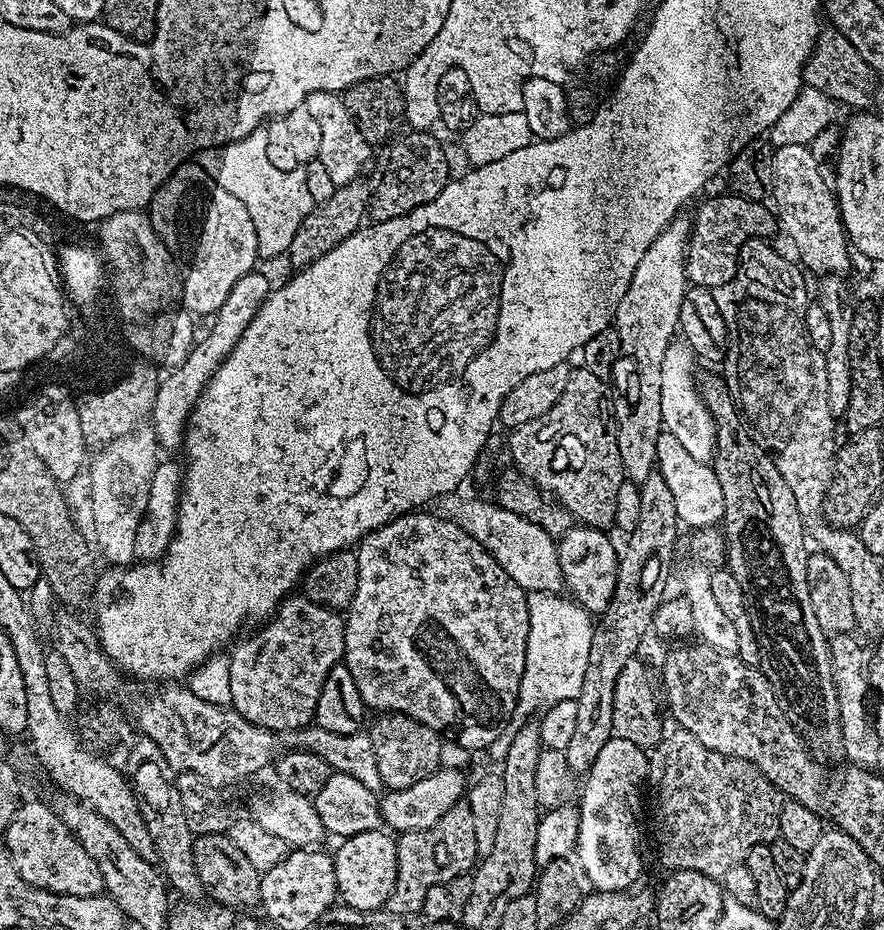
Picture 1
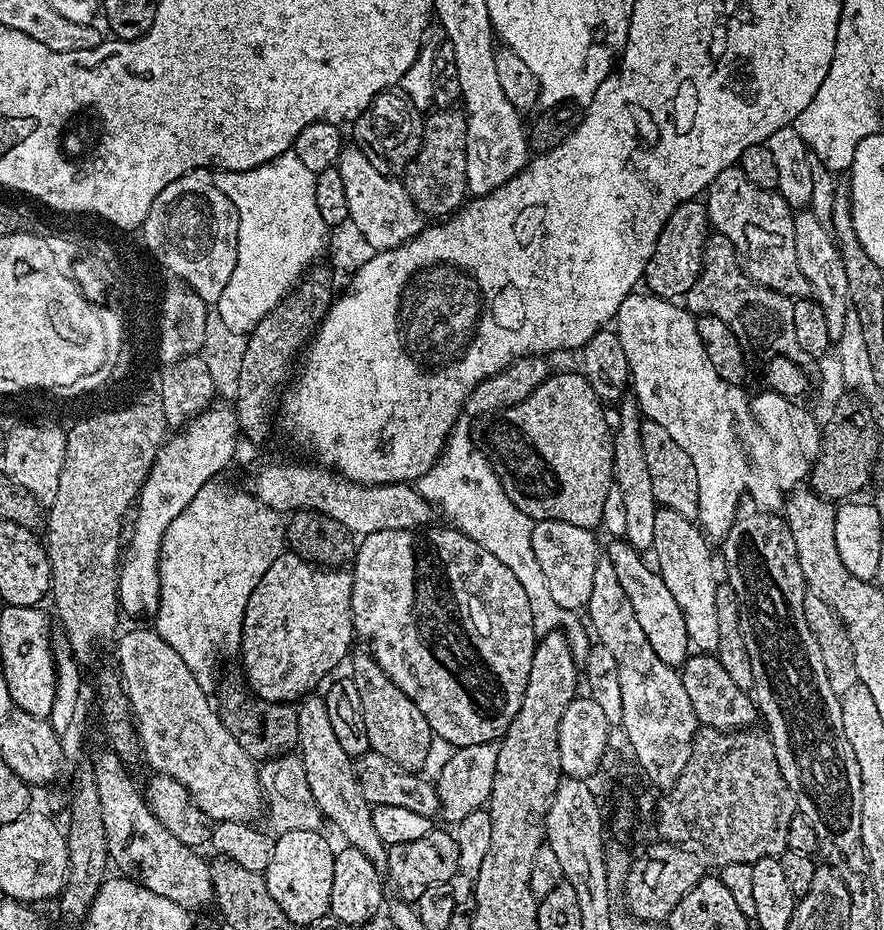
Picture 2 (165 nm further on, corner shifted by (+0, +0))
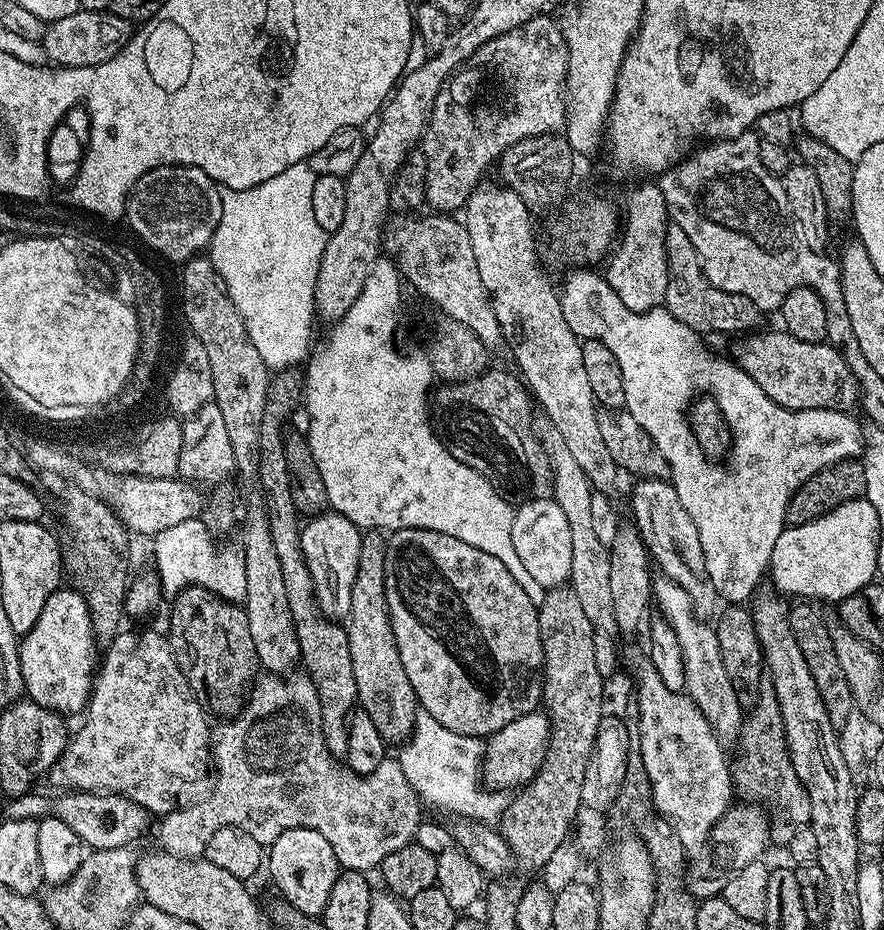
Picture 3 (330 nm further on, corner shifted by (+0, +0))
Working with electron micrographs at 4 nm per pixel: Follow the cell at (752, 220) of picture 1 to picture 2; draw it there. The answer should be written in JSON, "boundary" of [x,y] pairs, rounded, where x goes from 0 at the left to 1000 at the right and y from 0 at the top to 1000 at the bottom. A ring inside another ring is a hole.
{"boundary":[[[791,214],[768,219],[762,230],[758,230],[753,243],[749,243],[749,252],[744,252],[740,273],[735,273],[735,282],[731,282],[727,304],[733,305],[732,313],[759,324],[777,319],[790,299],[793,286],[796,285],[796,262],[802,253],[800,223]]]}

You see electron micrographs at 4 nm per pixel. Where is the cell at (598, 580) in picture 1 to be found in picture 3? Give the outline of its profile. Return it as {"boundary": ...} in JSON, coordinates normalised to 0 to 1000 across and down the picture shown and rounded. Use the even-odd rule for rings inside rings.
{"boundary":[[[627,537],[596,538],[581,549],[581,592],[586,595],[586,604],[617,634],[636,632],[645,624],[645,570],[636,553],[636,544]]]}

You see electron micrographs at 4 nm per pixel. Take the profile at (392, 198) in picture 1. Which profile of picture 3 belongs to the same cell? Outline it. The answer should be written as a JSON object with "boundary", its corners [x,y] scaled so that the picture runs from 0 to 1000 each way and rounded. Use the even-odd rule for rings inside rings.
{"boundary":[[[612,15],[590,29],[577,32],[546,47],[521,73],[507,83],[489,115],[477,147],[482,174],[482,219],[498,230],[516,230],[529,218],[532,209],[549,192],[548,184],[564,173],[566,167],[581,153],[601,146],[629,144],[643,128],[643,46],[638,30]]]}

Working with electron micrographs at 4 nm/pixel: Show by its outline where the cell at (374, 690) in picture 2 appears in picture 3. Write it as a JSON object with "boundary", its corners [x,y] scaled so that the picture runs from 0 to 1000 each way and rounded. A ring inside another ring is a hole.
{"boundary":[[[421,570],[408,575],[405,617],[400,622],[400,639],[396,639],[391,678],[396,690],[396,712],[400,716],[400,733],[405,738],[403,751],[406,760],[419,768],[434,797],[452,802],[468,785],[473,758],[468,738],[464,738],[464,729],[459,729],[459,720],[450,703],[450,690],[446,690],[446,677],[437,652],[434,627],[438,590],[436,577],[429,571]]]}

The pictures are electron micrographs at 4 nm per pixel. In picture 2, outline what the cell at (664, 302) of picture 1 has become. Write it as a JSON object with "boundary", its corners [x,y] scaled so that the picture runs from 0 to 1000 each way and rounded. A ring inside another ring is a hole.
{"boundary":[[[715,428],[700,431],[699,439],[701,457],[696,457],[695,460],[692,510],[695,524],[704,527],[704,537],[708,543],[708,568],[704,572],[712,584],[729,596],[736,590],[740,583],[740,553],[744,543],[740,535],[740,523],[735,523],[735,504],[731,501],[731,488],[726,486],[726,444],[723,434]]]}

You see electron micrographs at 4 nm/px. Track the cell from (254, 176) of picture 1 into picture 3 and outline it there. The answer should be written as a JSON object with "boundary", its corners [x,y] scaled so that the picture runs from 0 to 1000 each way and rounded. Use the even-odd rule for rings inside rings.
{"boundary":[[[345,174],[319,183],[319,187],[310,187],[305,196],[296,196],[283,204],[249,202],[251,234],[238,263],[238,278],[256,303],[257,314],[270,333],[283,368],[286,368],[299,391],[310,400],[336,395],[335,391],[340,392],[351,381],[348,372],[353,359],[351,351],[357,342],[360,290],[372,256],[372,251],[355,239],[355,220],[351,218],[351,212],[355,209],[357,190]]]}

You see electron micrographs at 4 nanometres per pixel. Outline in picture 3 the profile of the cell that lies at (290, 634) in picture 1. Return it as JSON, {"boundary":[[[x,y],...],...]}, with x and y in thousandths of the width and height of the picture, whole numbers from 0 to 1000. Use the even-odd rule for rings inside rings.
{"boundary":[[[374,548],[352,556],[340,567],[342,596],[355,622],[362,657],[372,667],[385,669],[396,660],[396,639],[400,639],[400,622],[405,617],[405,591],[408,575],[408,569],[404,568],[400,561],[396,561],[396,557]]]}

